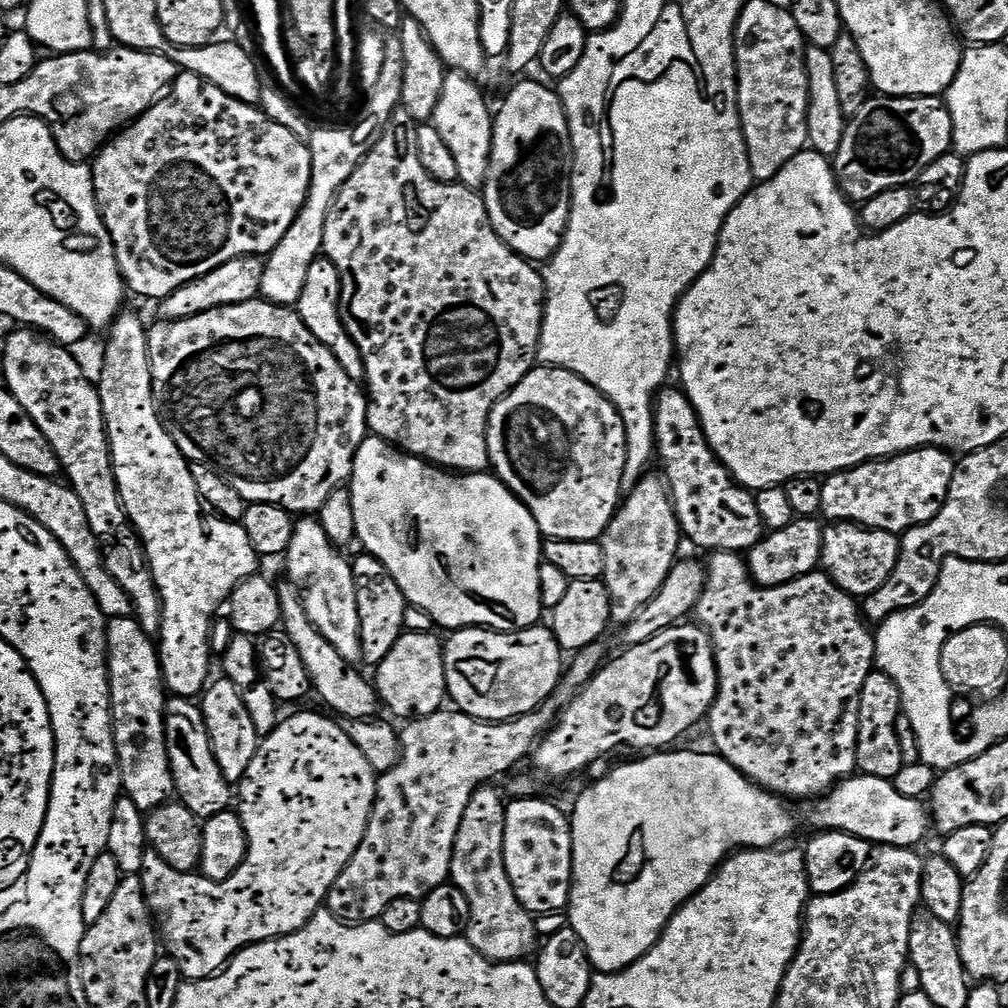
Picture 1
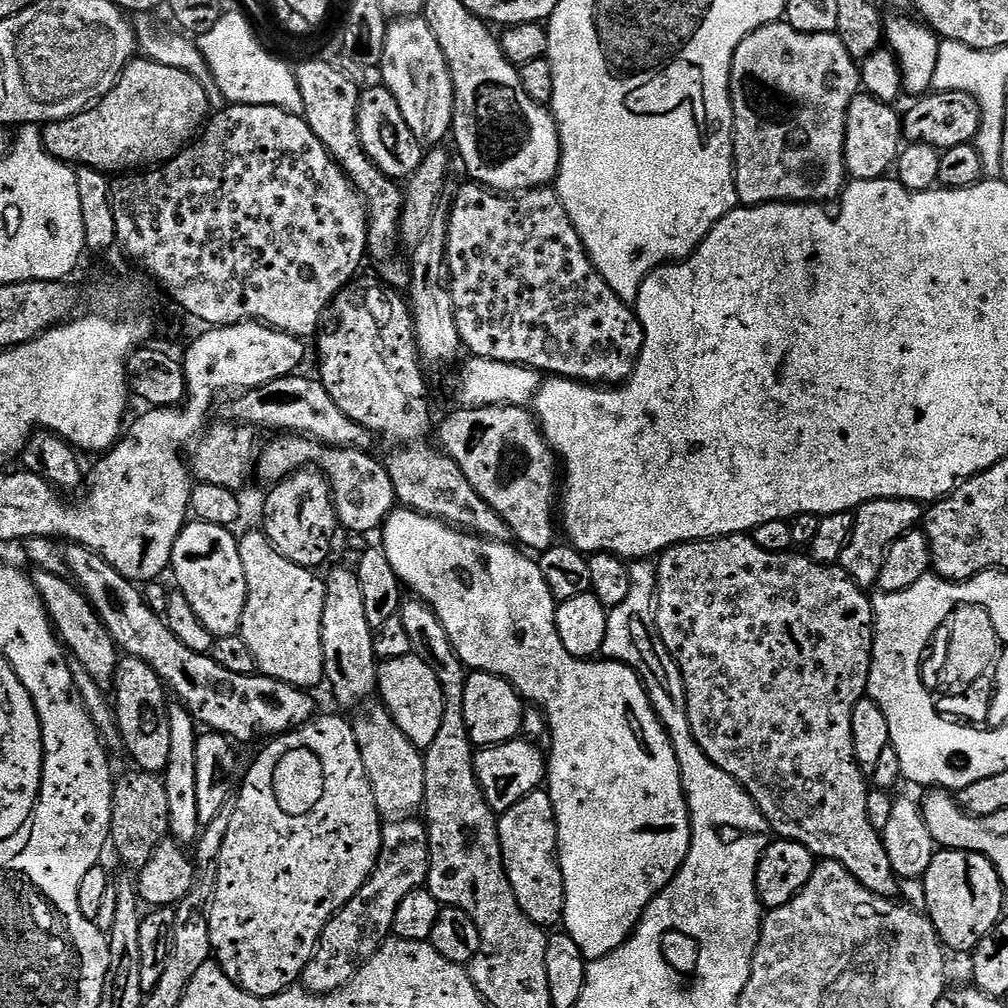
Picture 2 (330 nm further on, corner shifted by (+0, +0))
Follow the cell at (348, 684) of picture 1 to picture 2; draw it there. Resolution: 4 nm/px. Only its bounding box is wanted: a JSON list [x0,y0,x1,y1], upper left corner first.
[239,530,326,690]

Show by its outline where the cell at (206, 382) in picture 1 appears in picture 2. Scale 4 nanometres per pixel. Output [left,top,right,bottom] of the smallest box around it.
[255,434,397,532]

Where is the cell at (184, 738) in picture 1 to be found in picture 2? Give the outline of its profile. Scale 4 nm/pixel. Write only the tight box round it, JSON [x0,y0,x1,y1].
[114,655,170,773]

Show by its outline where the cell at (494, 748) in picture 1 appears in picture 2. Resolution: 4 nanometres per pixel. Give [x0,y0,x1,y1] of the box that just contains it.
[302,818,429,996]

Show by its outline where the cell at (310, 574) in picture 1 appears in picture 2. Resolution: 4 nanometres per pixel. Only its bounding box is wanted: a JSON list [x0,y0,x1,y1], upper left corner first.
[352,702,426,818]

